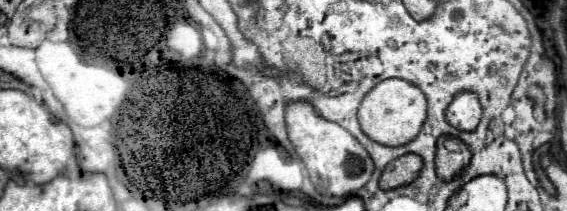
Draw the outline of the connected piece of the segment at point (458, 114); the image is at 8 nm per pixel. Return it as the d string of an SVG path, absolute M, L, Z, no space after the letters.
M456 93L456 97L446 109L448 123L460 131L476 129L480 115L482 109L480 109L480 101L476 101L476 93Z

